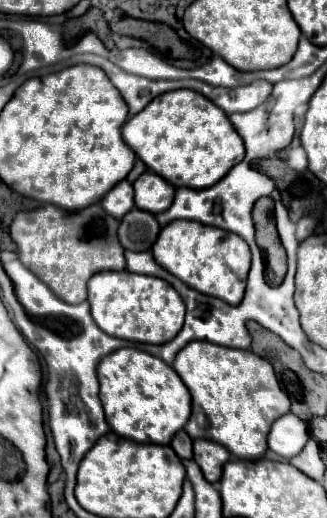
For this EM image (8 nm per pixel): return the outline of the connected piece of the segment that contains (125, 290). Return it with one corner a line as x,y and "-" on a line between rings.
130,271
120,273
96,273
88,281
88,303
96,325
118,339
162,345
176,337
184,325
184,301
176,289
150,275
138,275

